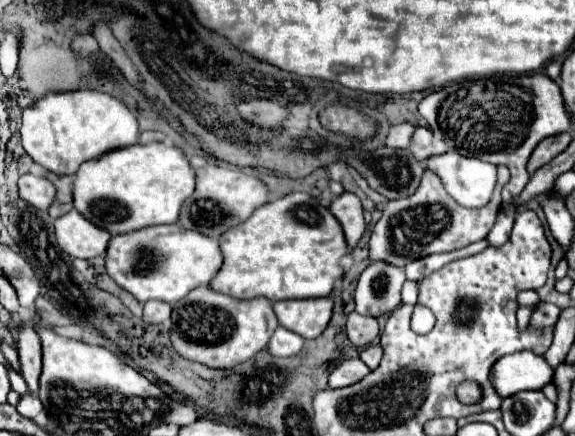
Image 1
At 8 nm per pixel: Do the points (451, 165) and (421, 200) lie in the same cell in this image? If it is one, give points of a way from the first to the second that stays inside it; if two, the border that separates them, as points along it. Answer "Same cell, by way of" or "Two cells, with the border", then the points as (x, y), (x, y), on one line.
Two cells, with the border (425, 168), (428, 168), (440, 177), (446, 191), (448, 191), (449, 196), (453, 197), (453, 200), (456, 200), (464, 207), (468, 207)

